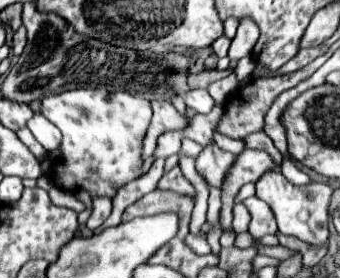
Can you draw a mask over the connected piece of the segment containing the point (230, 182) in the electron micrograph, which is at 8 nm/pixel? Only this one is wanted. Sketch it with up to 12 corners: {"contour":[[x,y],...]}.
{"contour":[[244,149],[222,181],[223,231],[232,228],[234,197],[274,169],[266,151]]}

